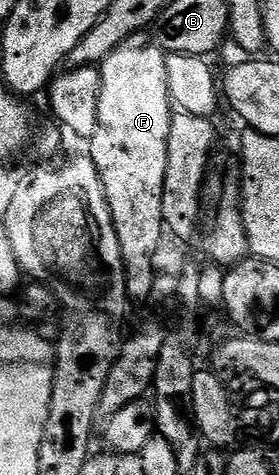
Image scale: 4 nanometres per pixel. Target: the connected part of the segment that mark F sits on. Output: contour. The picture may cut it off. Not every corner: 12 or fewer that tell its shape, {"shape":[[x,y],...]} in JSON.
{"shape":[[166,51],[99,63],[90,139],[126,292],[153,297],[174,103]]}

